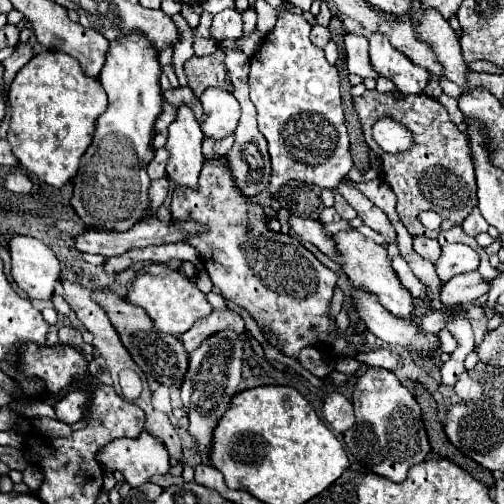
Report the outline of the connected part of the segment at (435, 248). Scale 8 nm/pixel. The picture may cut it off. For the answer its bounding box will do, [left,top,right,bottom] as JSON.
[413,236,441,262]

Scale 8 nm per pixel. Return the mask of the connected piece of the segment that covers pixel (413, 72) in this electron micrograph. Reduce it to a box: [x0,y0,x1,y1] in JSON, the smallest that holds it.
[369,32,431,94]

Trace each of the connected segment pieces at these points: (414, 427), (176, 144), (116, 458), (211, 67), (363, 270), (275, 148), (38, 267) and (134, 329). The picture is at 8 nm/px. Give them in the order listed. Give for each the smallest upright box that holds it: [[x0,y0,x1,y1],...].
[[343,368,431,482],[165,104,203,186],[97,432,169,486],[185,50,233,96],[335,230,415,318],[251,12,353,194],[9,236,61,302],[95,290,187,386]]

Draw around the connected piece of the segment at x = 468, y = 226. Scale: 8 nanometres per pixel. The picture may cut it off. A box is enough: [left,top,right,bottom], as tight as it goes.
[463,206,489,236]

